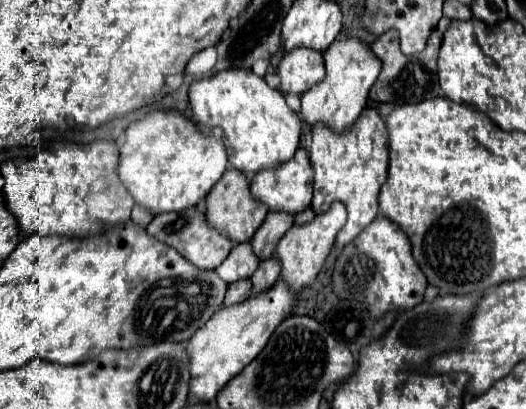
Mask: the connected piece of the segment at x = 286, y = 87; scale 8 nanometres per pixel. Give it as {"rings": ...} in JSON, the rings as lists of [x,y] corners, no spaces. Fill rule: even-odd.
{"rings":[[[297,48],[293,56],[283,56],[279,68],[279,92],[281,94],[297,94],[301,96],[309,88],[313,88],[317,82],[323,80],[325,76],[325,66],[323,66],[323,54],[313,52],[309,48]]]}

